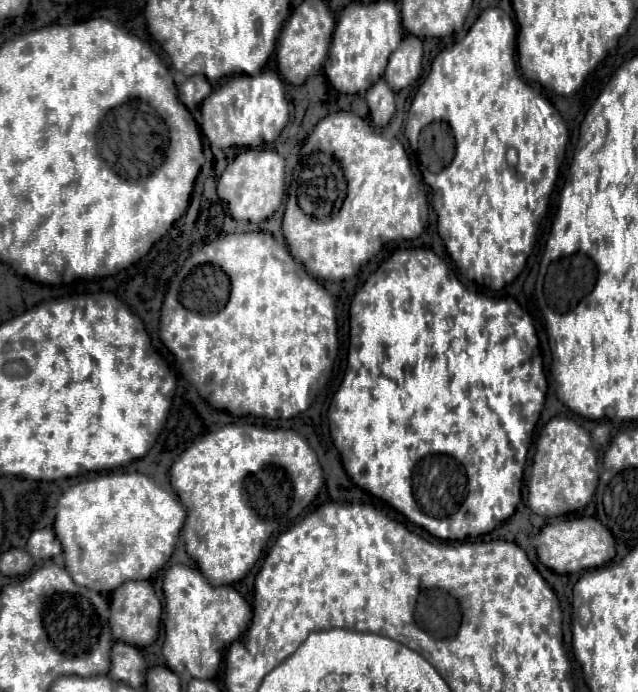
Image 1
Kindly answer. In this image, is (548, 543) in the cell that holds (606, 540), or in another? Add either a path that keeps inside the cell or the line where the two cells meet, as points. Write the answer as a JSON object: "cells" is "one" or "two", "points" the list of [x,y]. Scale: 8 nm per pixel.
{"cells":"one","points":[[585,525],[547,536]]}

